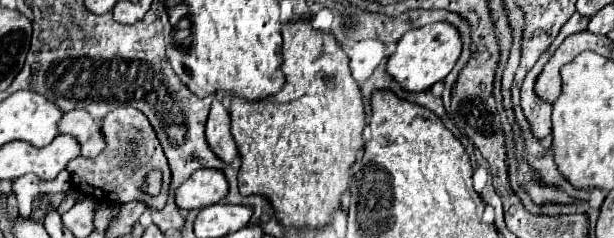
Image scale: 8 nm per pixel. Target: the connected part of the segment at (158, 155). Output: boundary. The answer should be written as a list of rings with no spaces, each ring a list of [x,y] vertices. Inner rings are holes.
[[[123,105],[113,109],[101,125],[101,131],[105,133],[105,141],[107,147],[101,153],[101,157],[95,157],[93,161],[85,159],[85,157],[77,157],[67,165],[67,171],[71,173],[71,183],[77,191],[81,191],[83,195],[91,195],[99,201],[115,201],[115,203],[129,203],[129,201],[143,201],[153,209],[163,209],[169,197],[169,185],[171,185],[171,169],[167,163],[167,157],[159,145],[159,139],[149,123],[149,119],[135,107],[131,105]],[[129,139],[137,141],[139,153],[135,157],[129,155],[131,147],[129,147]],[[151,169],[159,169],[163,173],[163,187],[161,193],[157,197],[147,195],[141,191],[141,185],[145,183],[145,177]]]

